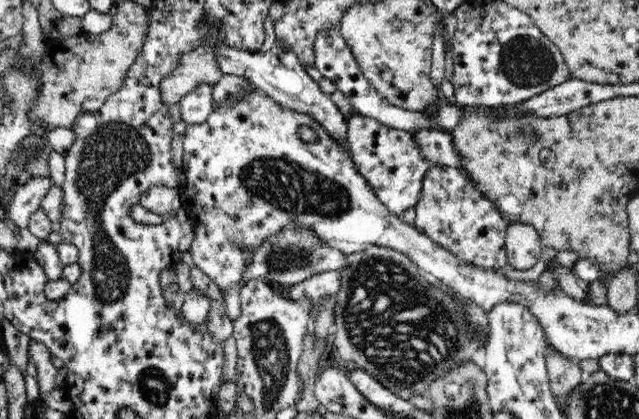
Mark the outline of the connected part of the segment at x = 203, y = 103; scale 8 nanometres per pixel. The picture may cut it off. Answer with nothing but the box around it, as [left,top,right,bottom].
[179,83,214,125]

